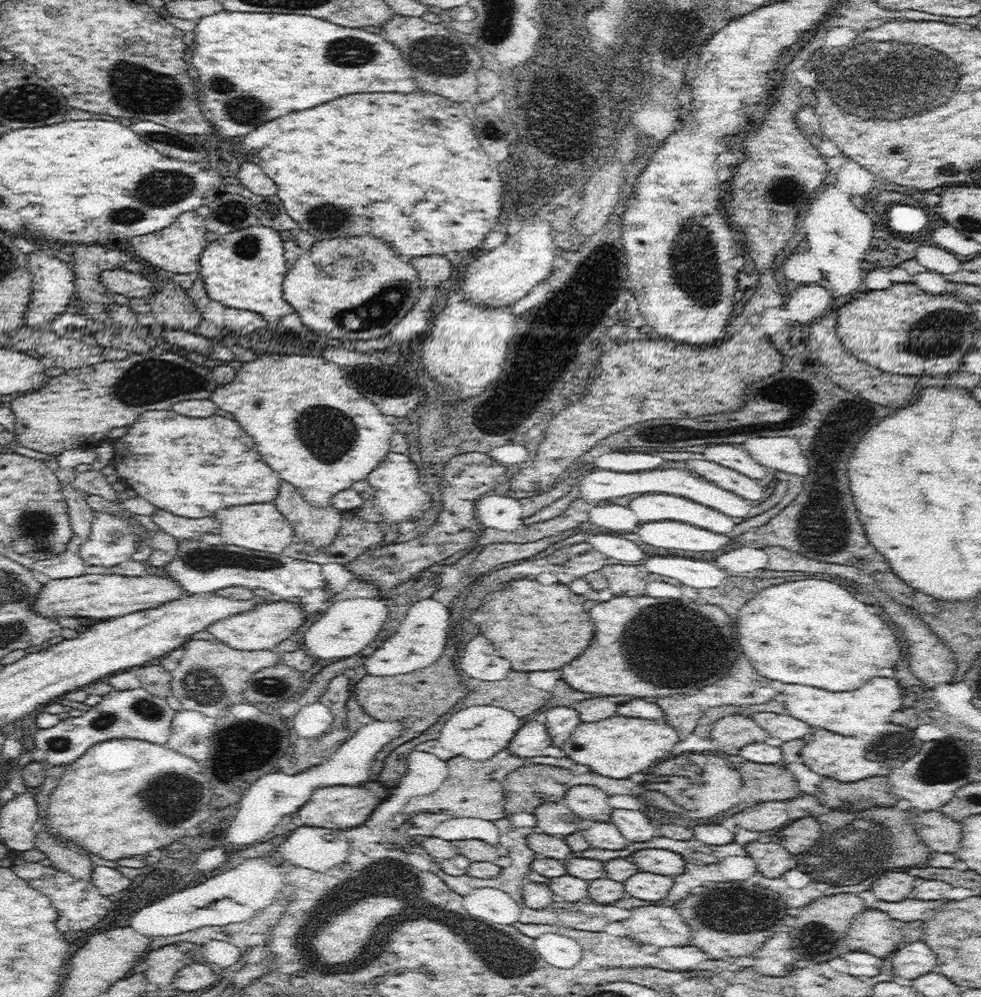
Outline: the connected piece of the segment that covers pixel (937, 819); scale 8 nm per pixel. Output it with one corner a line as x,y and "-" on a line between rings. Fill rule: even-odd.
941,809
917,813
915,833
931,851
956,853
961,844
961,822
944,814

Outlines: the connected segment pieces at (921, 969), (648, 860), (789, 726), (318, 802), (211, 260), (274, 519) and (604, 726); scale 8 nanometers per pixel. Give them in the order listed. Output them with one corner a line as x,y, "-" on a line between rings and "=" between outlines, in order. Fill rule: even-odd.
912,942
900,946
891,955
894,975
912,980
936,970
936,954
926,944
=
644,848
634,852
629,859
633,860
640,872
652,872
671,877
685,872
684,858
670,850
=
774,712
753,713
754,722
761,726
772,738
780,738
783,742
802,738
810,732
810,726
793,716
780,716
=
330,786
330,788
320,788
312,792
312,796
300,806
296,815
302,820
302,826
312,826
313,828
324,828
332,830
352,829
358,824
363,824
364,820
370,818
376,806
384,800
386,788
382,786
=
256,224
210,241
200,254
198,274
204,279
210,300
217,300
226,307
254,311
262,315
264,321
277,324
280,318
295,312
282,296
288,270
280,233
272,227
=
264,502
224,508
224,510
216,512
216,518
220,522
218,533
222,536
222,543
227,545
281,553
296,540
292,524
288,522
288,519
276,508
274,503
=
610,716
600,722
581,722
562,749
566,757
574,763
590,766
594,772
610,778
628,778
634,772
644,772
650,766
660,764
670,758
672,746
680,740
678,731
670,724
660,724
660,720
644,718
624,718

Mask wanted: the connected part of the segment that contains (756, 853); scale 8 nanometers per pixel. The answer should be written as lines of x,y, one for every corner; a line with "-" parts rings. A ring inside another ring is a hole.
772,840
753,841
745,847
745,850
756,864
757,870
766,878
778,878
797,867
795,856

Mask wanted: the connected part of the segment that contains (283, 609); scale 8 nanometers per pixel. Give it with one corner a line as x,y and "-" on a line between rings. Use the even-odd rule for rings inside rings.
277,599
266,603
258,603
252,610
233,614
228,618
213,622
207,631
224,644
235,650
271,650
282,640
294,637
297,628
304,623
304,610
301,603

